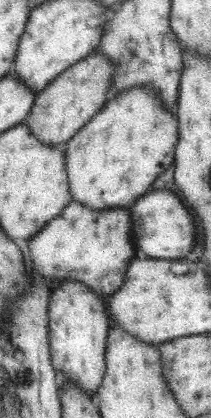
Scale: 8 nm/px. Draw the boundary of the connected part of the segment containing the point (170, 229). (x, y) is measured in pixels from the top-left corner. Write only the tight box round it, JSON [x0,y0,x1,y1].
[130,189,194,261]

